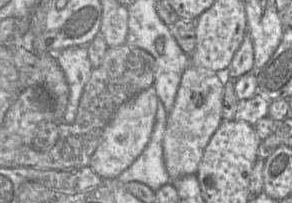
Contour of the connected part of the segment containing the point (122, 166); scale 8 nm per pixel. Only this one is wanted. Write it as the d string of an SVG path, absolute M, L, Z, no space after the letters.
M154 86L121 104L103 129L89 166L104 181L116 180L147 146L155 125L158 96Z

